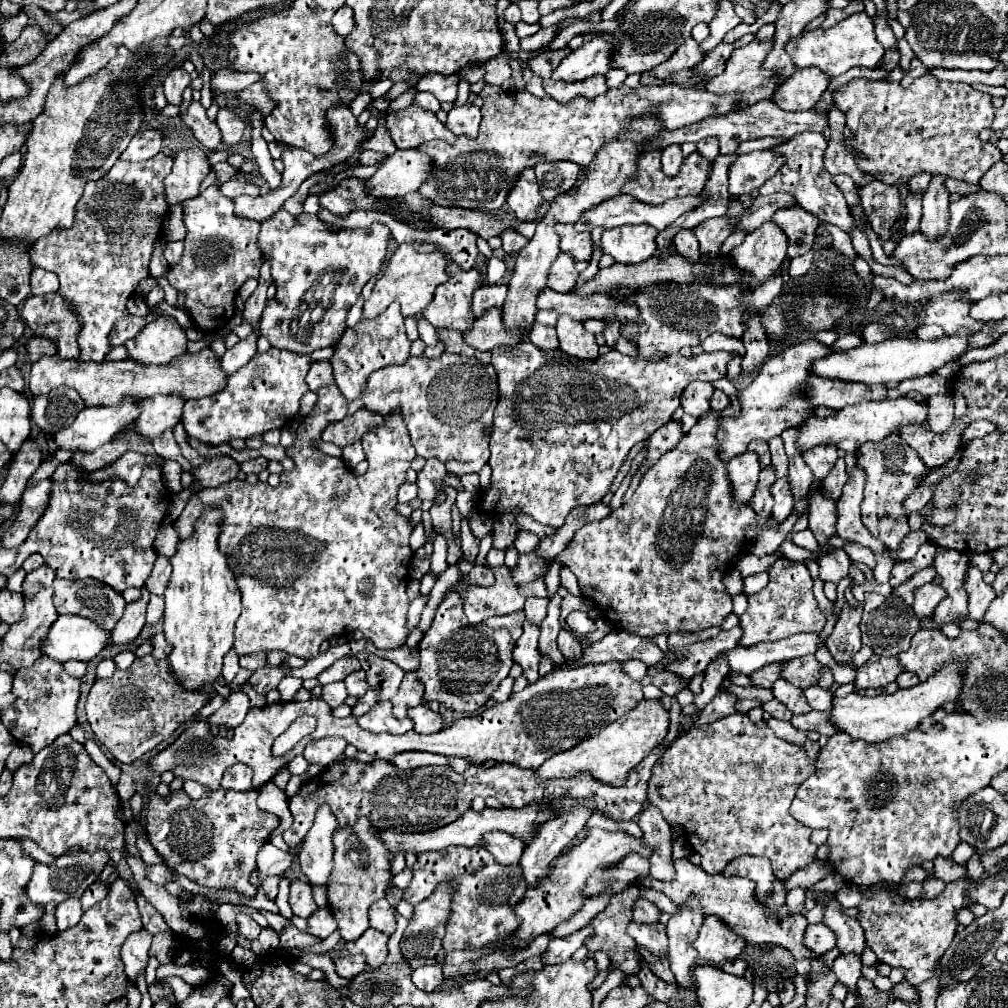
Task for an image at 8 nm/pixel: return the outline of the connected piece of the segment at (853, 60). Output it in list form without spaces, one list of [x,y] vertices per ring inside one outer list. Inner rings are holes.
[[[855,13],[831,29],[817,27],[815,31],[801,31],[799,37],[785,45],[787,55],[793,59],[795,67],[819,67],[825,75],[837,77],[847,73],[851,67],[877,67],[885,49],[875,39],[873,19],[867,13]]]

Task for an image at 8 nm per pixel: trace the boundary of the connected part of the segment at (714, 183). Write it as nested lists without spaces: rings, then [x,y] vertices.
[[[731,153],[731,155],[719,155],[719,159],[715,159],[715,165],[713,165],[713,173],[711,173],[711,179],[707,179],[707,185],[705,185],[705,193],[707,193],[707,199],[701,207],[697,207],[695,211],[691,213],[685,213],[683,217],[679,217],[671,227],[667,227],[663,233],[657,235],[657,255],[659,251],[663,251],[663,247],[671,245],[675,233],[679,229],[687,229],[687,227],[697,227],[701,221],[709,219],[709,217],[721,217],[727,213],[727,205],[729,205],[729,183],[727,183],[727,169],[729,165],[737,159],[737,153]]]

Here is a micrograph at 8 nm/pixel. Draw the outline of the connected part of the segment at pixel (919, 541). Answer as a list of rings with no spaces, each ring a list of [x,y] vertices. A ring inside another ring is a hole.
[[[919,529],[919,531],[911,531],[911,533],[903,539],[901,551],[889,551],[889,555],[891,555],[895,561],[899,561],[899,559],[903,559],[903,561],[913,559],[913,557],[917,555],[919,547],[921,547],[923,543],[927,543],[927,541],[929,541],[929,539],[923,535],[921,529]]]

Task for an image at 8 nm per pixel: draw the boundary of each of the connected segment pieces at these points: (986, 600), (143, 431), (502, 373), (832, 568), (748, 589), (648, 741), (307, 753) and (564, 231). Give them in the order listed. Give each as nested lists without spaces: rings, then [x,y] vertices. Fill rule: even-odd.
[[[971,565],[969,571],[967,571],[965,589],[967,589],[967,595],[969,595],[969,601],[967,601],[969,615],[967,617],[981,621],[989,603],[995,599],[995,591],[993,591],[991,585],[987,585],[983,581],[983,573],[975,565]]]
[[[155,395],[151,399],[143,399],[137,403],[139,417],[117,435],[117,439],[127,437],[127,433],[135,433],[145,441],[153,441],[159,437],[165,429],[173,429],[177,421],[181,421],[181,407],[185,399],[177,395]]]
[[[521,341],[515,347],[495,347],[491,355],[491,365],[499,383],[499,403],[495,407],[495,423],[489,441],[489,465],[493,473],[489,487],[479,495],[479,509],[511,515],[523,513],[537,523],[561,527],[573,507],[593,505],[603,499],[629,449],[645,441],[671,419],[679,407],[683,389],[691,381],[701,379],[713,383],[723,379],[729,361],[737,353],[715,351],[693,357],[673,353],[665,361],[649,363],[621,355],[619,351],[609,351],[599,355],[597,361],[587,361],[569,357],[559,349],[541,351],[533,343]]]
[[[835,549],[833,553],[819,559],[819,567],[821,567],[821,581],[839,583],[841,579],[845,579],[849,575],[851,559],[847,557],[847,553],[843,549]]]
[[[767,571],[757,573],[757,575],[751,575],[751,577],[745,577],[745,579],[743,579],[743,591],[745,591],[747,595],[757,593],[757,591],[761,591],[761,589],[767,585],[767,581],[769,581]]]
[[[643,699],[633,711],[625,713],[617,721],[603,727],[599,735],[593,735],[579,743],[577,747],[549,757],[533,773],[535,777],[549,781],[557,777],[577,777],[579,773],[591,775],[595,781],[609,787],[623,787],[627,783],[629,771],[639,765],[667,735],[669,713],[663,709],[663,703],[657,699]]]
[[[327,737],[327,739],[317,739],[317,741],[311,741],[305,751],[303,751],[303,757],[309,761],[309,763],[315,763],[315,765],[321,765],[321,767],[329,767],[335,759],[339,759],[343,755],[347,747],[347,741],[341,739],[341,737]]]
[[[567,223],[567,225],[561,225],[559,235],[561,235],[561,251],[571,253],[573,259],[577,259],[577,261],[591,259],[591,251],[593,249],[591,249],[591,235],[589,235],[589,231],[577,233],[575,227],[571,223]]]

